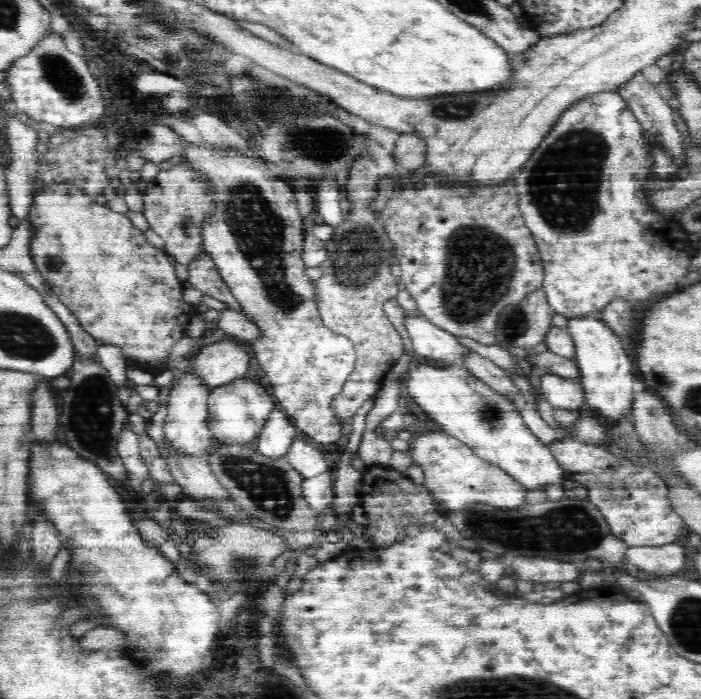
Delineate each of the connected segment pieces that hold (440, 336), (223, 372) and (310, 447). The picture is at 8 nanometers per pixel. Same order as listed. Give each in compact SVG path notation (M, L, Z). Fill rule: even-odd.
M413 314L404 316L406 332L412 340L413 358L426 356L433 360L455 362L461 364L464 346L460 345L455 335L432 324L424 316Z
M227 335L226 339L197 349L192 361L198 365L199 372L207 377L211 388L247 374L252 356L255 353L247 341Z
M302 435L295 437L286 455L290 464L305 478L316 476L328 468L324 453L320 452L312 442L303 440Z

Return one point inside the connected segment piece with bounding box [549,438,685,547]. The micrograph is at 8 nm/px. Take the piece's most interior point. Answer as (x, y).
(632, 497)

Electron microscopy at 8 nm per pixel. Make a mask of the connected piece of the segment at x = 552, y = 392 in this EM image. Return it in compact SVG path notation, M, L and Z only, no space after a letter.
M554 373L541 376L540 394L553 408L580 413L587 411L579 379L566 378Z

